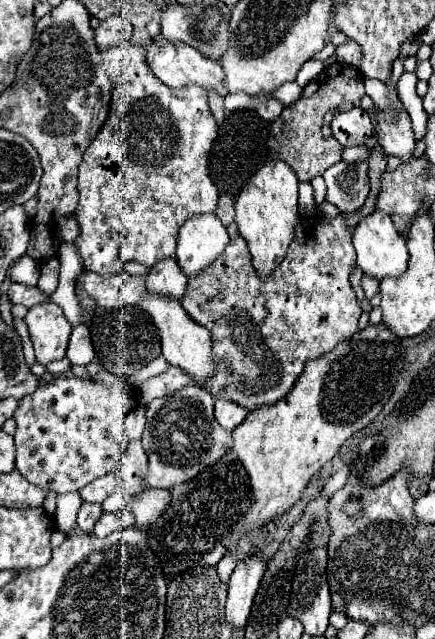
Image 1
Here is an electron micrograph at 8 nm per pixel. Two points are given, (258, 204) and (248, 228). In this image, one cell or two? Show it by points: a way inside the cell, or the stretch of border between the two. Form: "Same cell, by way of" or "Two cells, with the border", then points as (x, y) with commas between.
Same cell, by way of (254, 215)

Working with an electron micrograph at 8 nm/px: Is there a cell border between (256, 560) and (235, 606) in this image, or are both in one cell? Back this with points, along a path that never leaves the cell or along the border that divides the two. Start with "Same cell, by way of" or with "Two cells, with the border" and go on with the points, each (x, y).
Same cell, by way of (246, 589)

